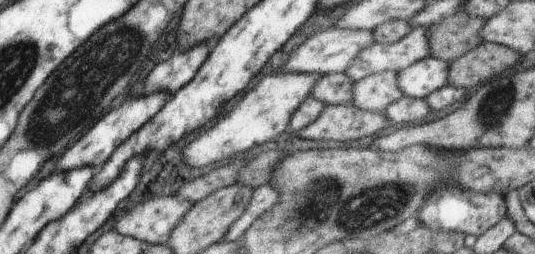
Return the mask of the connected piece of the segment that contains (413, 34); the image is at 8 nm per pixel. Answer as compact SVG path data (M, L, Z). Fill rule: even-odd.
M417 26L402 40L394 44L374 43L367 48L363 48L351 60L345 74L351 80L359 81L381 71L396 71L399 73L407 66L428 57L430 57L430 50L427 27Z

